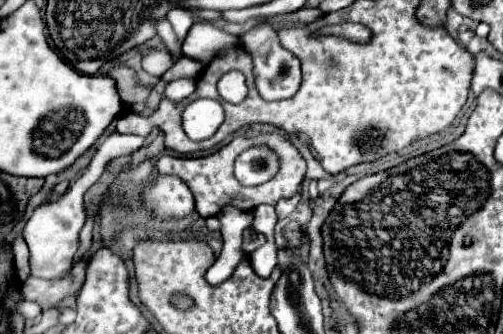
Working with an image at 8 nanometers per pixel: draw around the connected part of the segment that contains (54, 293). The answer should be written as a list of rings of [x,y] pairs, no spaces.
[[[78,261],[74,269],[68,271],[66,277],[62,279],[38,279],[38,277],[28,277],[22,283],[22,293],[28,301],[38,301],[42,305],[42,310],[57,307],[64,297],[80,291],[84,283],[84,273],[86,273],[86,263]]]

